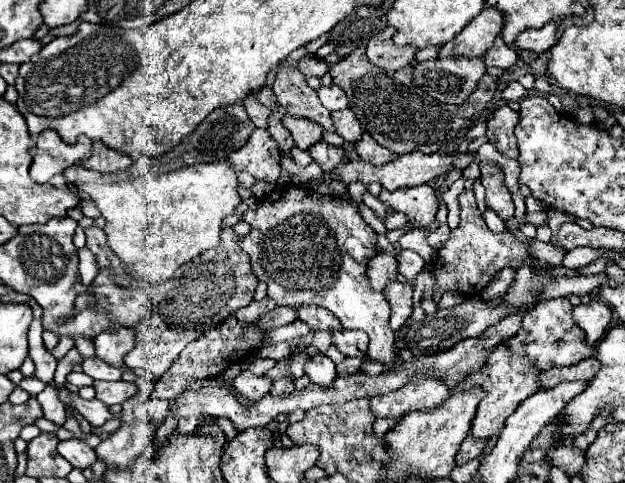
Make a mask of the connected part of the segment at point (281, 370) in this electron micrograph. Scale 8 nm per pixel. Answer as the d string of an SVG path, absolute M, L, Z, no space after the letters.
M286 360L278 362L278 364L276 364L272 370L268 370L264 376L268 376L268 380L272 380L272 382L276 382L276 380L280 380L280 378L284 378L284 376L290 376Z

